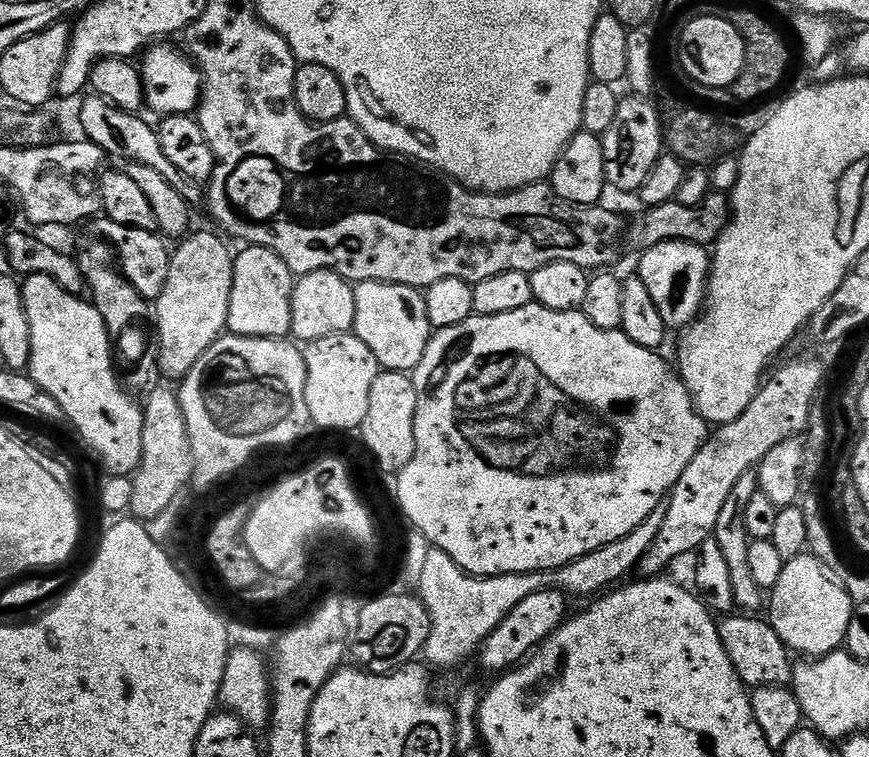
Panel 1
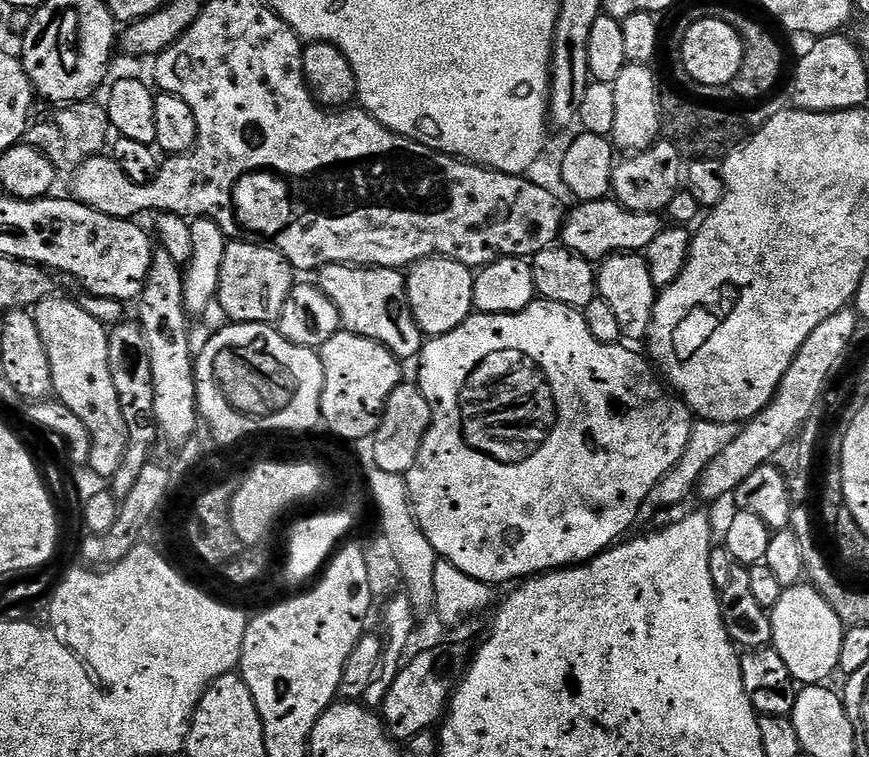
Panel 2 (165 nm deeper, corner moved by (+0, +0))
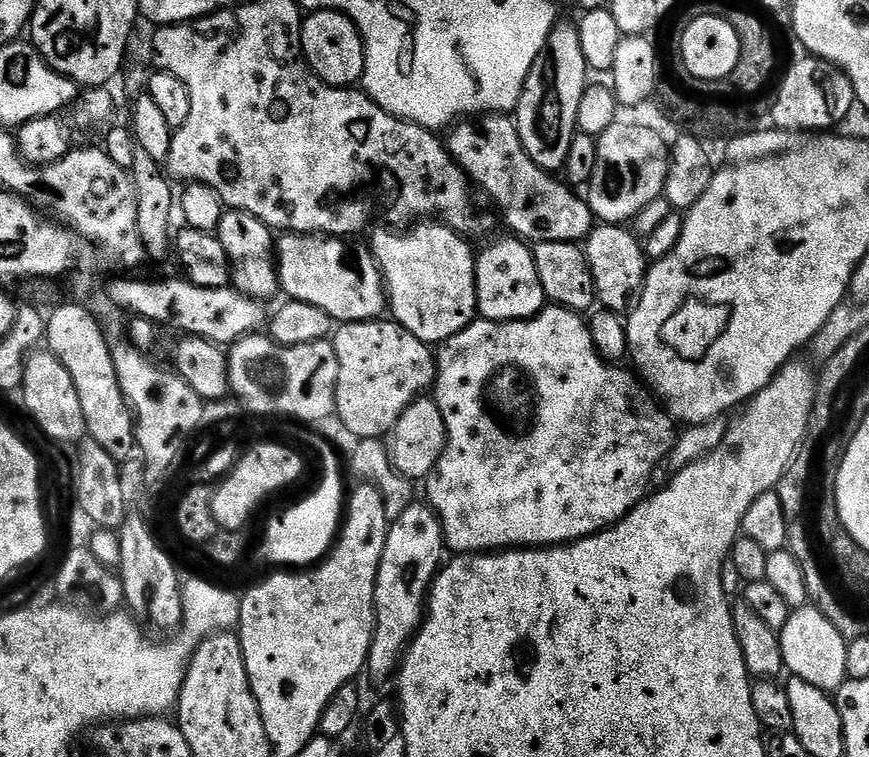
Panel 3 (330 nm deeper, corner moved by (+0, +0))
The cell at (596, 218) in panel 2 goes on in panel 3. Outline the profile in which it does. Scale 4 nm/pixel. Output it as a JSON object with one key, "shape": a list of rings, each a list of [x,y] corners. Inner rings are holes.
{"shape":[[[485,114],[479,118],[468,118],[457,123],[447,133],[446,147],[450,155],[456,159],[456,164],[467,174],[469,181],[477,189],[480,188],[496,203],[504,224],[509,233],[515,234],[525,242],[545,244],[546,242],[580,242],[587,237],[594,227],[594,217],[587,199],[575,196],[573,189],[567,183],[556,181],[555,175],[539,168],[526,154],[522,146],[522,138],[518,138],[516,121],[508,114]]]}

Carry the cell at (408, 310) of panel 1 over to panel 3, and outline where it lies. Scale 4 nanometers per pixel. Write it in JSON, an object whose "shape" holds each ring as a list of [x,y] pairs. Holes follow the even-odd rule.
{"shape":[[[284,234],[279,237],[276,246],[276,269],[280,275],[280,292],[288,300],[306,302],[326,310],[334,322],[353,324],[363,320],[378,320],[386,312],[386,289],[384,275],[376,265],[375,258],[367,247],[359,248],[351,239],[319,234]]]}

